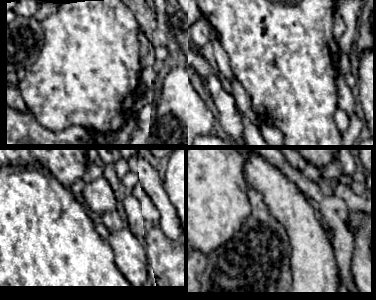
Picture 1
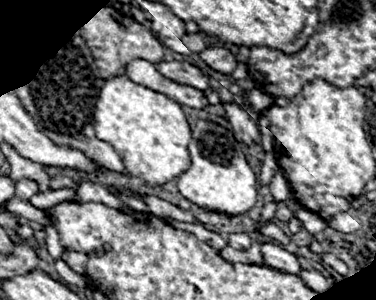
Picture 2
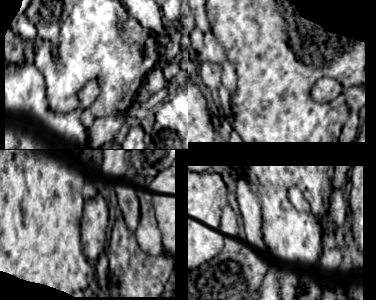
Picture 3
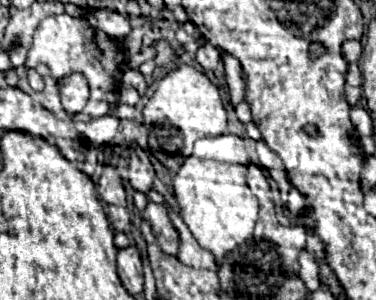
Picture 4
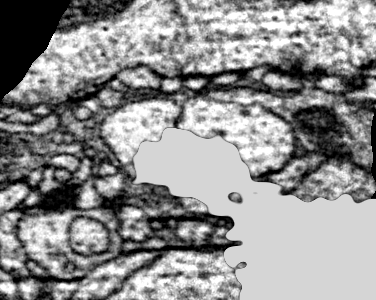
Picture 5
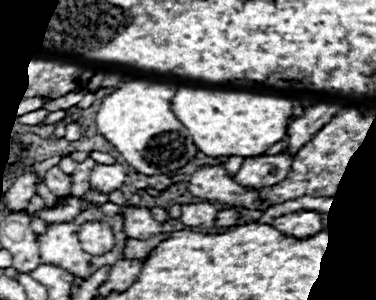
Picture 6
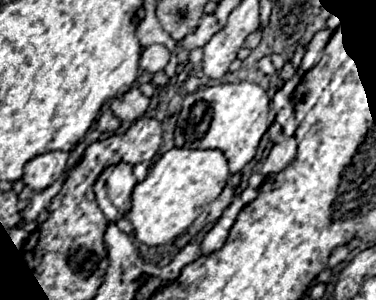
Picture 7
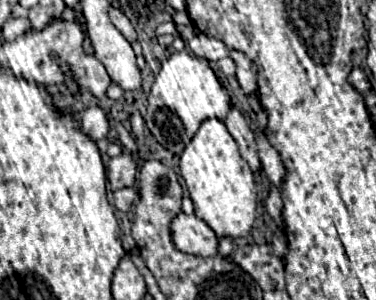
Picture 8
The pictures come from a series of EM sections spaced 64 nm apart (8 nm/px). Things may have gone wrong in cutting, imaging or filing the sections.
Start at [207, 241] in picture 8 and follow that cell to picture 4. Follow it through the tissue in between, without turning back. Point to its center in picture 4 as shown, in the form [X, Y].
[167, 237]

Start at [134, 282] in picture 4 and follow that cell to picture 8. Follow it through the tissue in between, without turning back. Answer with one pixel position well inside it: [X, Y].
[129, 285]

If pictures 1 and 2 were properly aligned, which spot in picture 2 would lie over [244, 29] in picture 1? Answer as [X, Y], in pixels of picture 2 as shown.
[209, 278]

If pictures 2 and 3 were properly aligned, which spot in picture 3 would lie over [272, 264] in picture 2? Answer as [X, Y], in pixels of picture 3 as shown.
[210, 29]

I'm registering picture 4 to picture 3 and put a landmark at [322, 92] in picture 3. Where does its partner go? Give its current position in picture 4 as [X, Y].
[315, 53]

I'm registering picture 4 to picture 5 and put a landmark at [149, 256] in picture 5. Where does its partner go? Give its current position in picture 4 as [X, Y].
[75, 152]

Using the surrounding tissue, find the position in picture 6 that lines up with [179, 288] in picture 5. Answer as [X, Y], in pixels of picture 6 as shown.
[194, 276]

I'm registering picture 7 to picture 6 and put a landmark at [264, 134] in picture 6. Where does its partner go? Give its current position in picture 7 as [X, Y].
[137, 204]

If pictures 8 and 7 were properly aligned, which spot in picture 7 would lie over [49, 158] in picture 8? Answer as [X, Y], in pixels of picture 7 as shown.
[107, 36]

